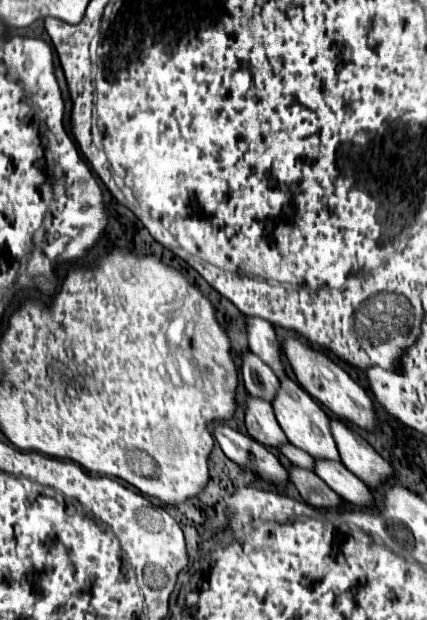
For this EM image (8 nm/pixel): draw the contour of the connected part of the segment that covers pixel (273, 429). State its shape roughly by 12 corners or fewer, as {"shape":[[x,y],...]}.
{"shape":[[245,396],[245,426],[265,446],[287,442],[267,400]]}

